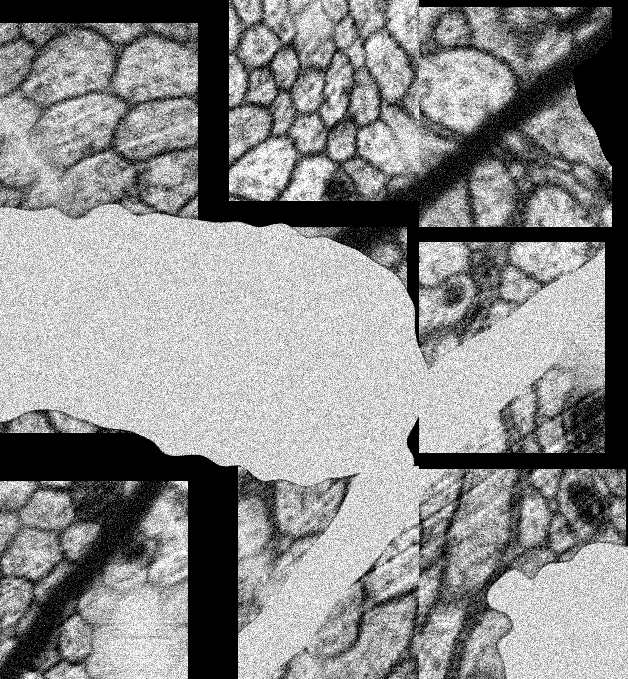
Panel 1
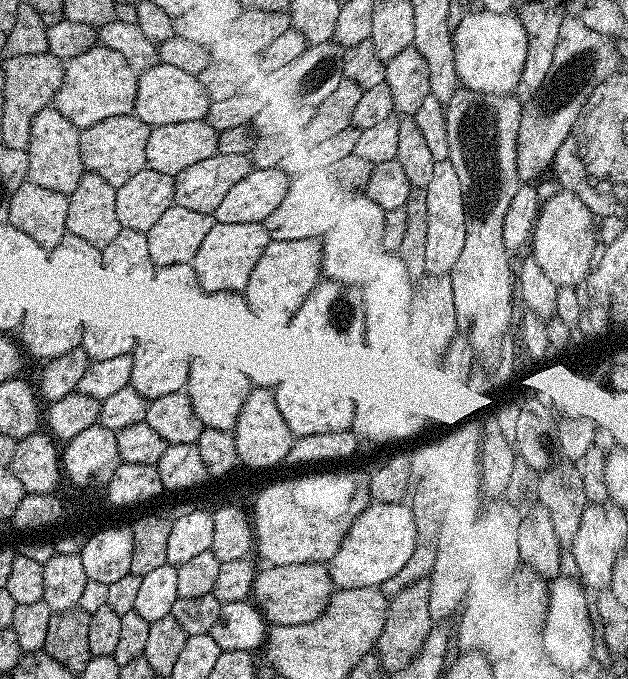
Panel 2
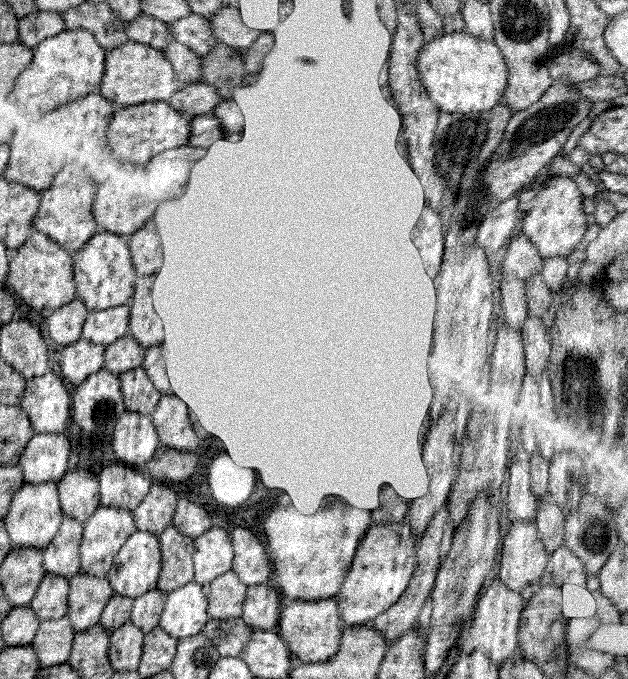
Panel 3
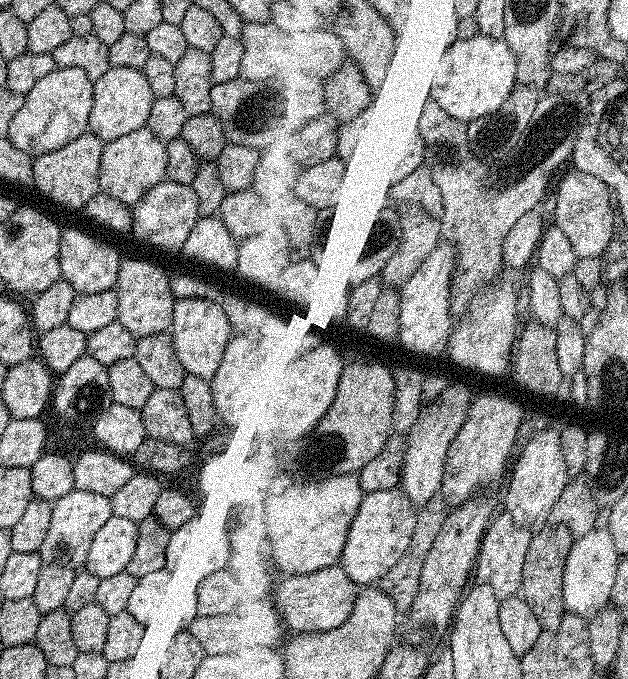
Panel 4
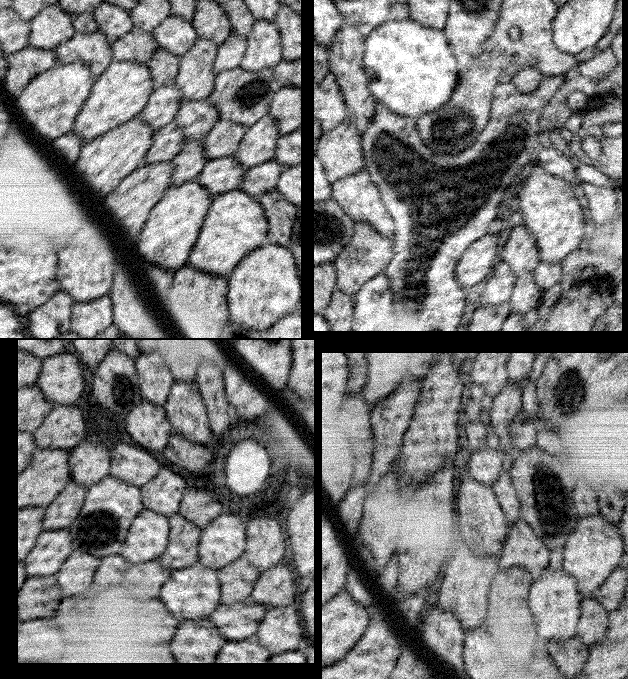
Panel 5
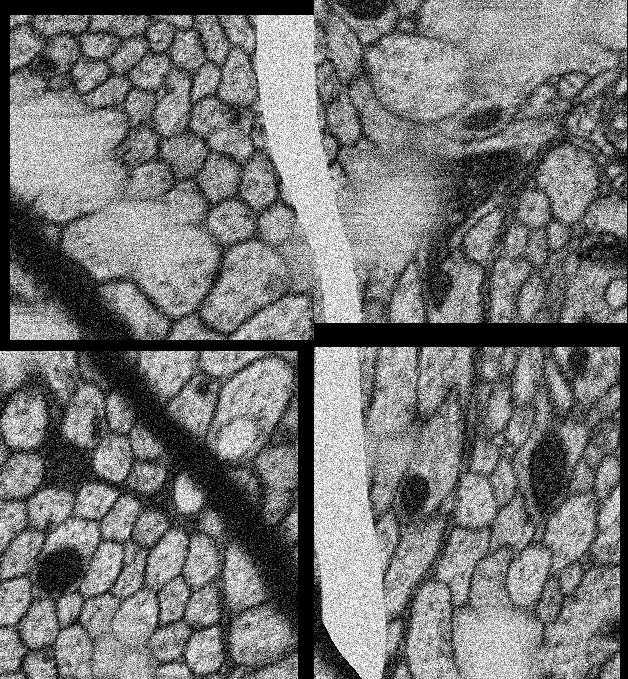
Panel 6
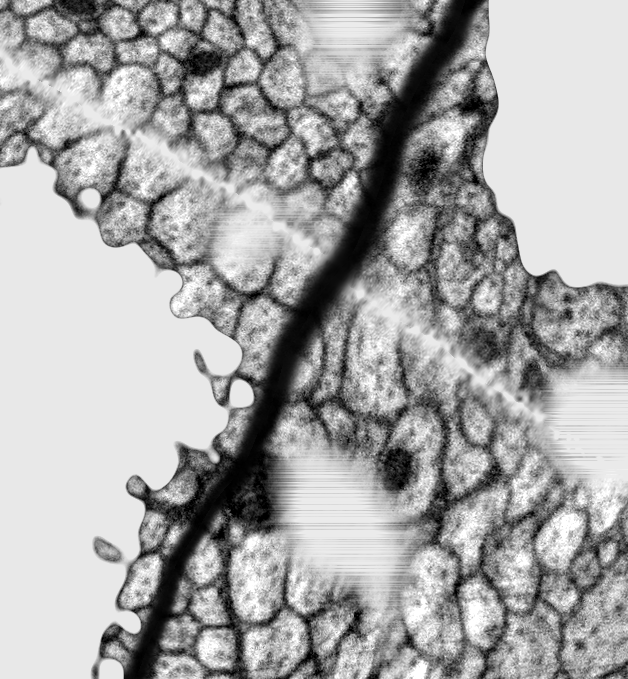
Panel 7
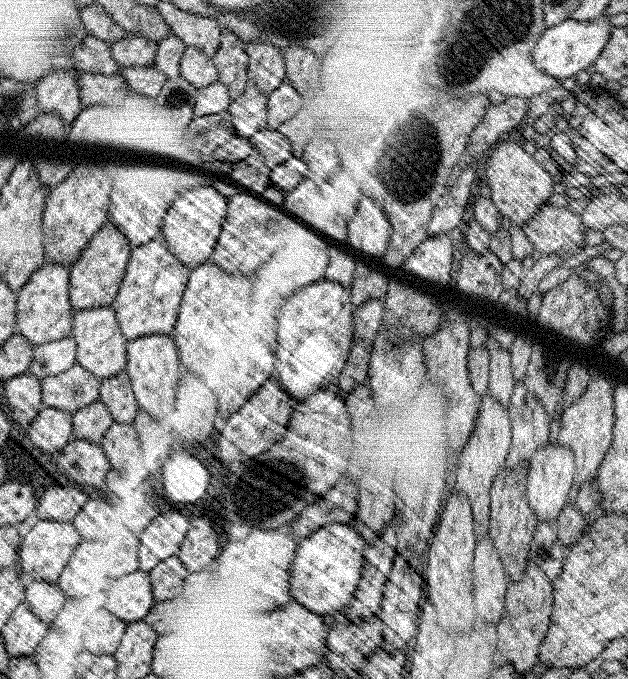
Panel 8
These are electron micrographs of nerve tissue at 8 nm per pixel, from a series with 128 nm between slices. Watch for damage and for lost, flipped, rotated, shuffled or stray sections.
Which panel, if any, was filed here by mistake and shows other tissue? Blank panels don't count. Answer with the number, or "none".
none

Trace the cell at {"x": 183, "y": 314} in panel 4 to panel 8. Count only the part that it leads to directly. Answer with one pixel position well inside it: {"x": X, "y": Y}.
{"x": 153, "y": 367}

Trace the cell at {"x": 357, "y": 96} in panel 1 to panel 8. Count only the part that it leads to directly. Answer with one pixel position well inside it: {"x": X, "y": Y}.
{"x": 286, "y": 176}

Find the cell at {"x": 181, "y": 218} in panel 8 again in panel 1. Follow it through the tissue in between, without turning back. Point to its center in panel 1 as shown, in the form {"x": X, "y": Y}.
{"x": 261, "y": 174}

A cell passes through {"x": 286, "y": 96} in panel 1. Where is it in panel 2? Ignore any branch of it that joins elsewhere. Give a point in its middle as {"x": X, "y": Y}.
{"x": 268, "y": 152}

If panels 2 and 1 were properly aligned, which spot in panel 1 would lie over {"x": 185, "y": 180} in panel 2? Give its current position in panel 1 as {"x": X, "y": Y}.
{"x": 143, "y": 172}

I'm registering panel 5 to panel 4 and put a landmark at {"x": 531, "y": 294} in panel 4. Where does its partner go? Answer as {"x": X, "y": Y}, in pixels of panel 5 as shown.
{"x": 491, "y": 304}

